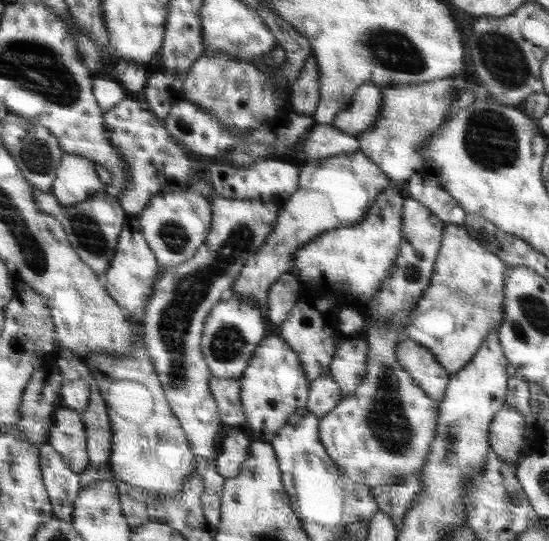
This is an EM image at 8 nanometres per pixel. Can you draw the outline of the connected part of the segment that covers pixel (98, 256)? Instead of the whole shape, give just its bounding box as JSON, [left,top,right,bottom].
[62,191,127,277]

